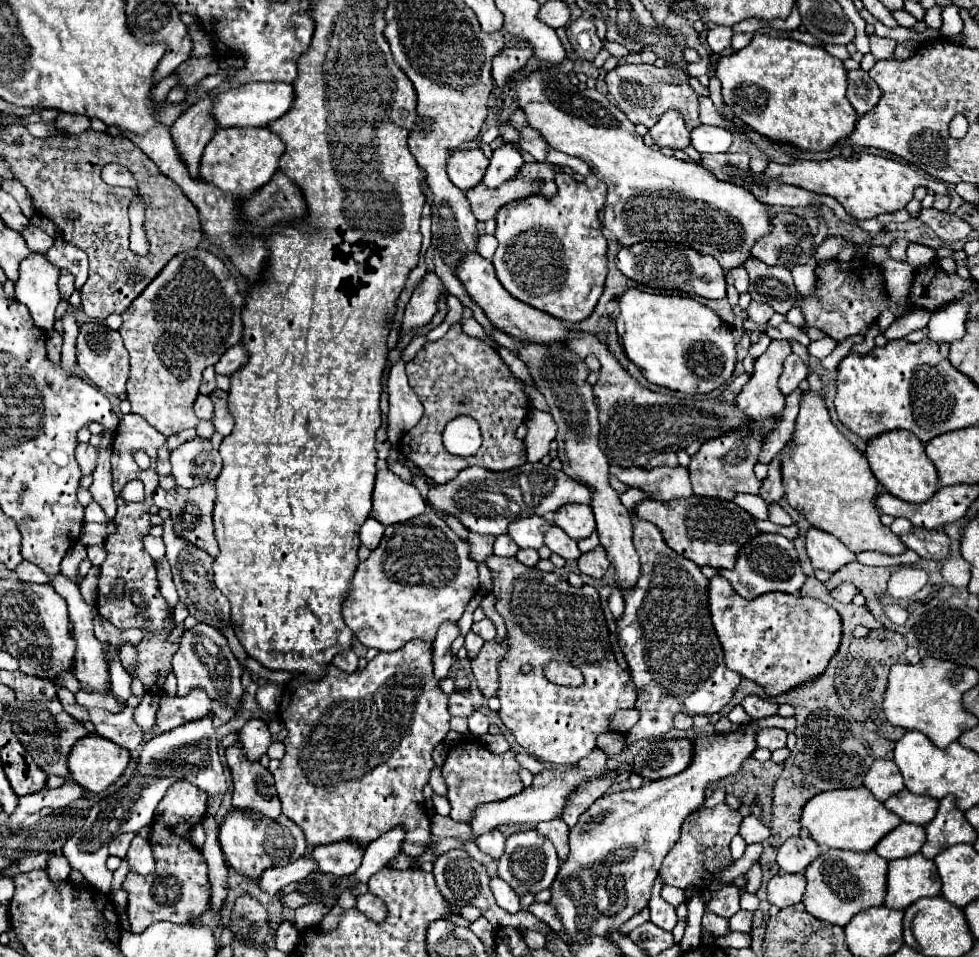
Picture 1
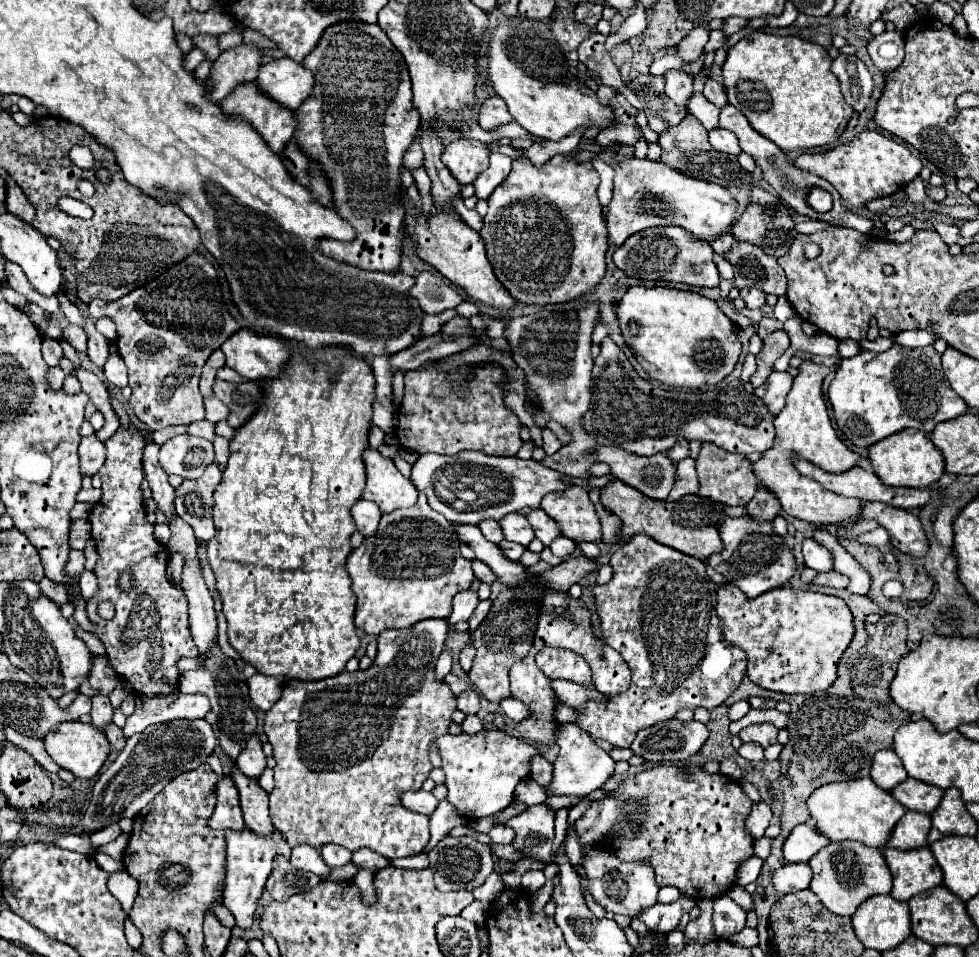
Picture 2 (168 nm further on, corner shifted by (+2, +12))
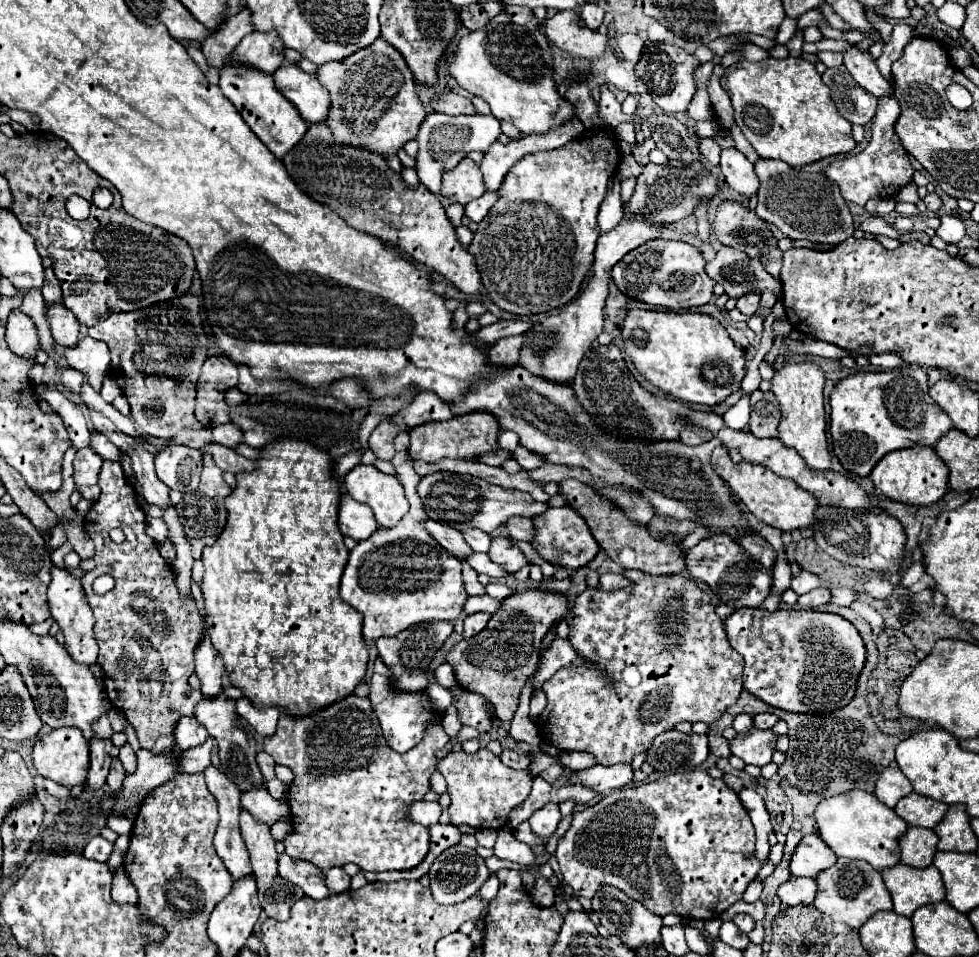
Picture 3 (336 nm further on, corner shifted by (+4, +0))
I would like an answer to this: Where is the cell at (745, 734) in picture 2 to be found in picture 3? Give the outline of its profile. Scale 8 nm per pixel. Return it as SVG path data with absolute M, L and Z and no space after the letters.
M749 728L743 736L737 734L733 740L729 740L729 748L733 756L739 756L745 764L765 766L771 762L771 756L775 752L777 736L773 730L759 730Z

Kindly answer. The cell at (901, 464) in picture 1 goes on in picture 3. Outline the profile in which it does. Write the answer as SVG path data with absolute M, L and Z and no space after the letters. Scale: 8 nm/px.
M913 446L907 450L897 450L887 454L871 472L871 480L875 490L895 502L915 504L915 506L929 506L939 502L947 492L949 468L945 462L935 454L931 446Z

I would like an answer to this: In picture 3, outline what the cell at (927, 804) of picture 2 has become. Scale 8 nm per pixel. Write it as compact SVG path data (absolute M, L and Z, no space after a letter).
M911 794L899 800L895 806L895 812L899 818L903 818L909 826L921 826L921 828L933 828L939 824L939 820L947 812L947 804L939 800L931 800L921 794Z

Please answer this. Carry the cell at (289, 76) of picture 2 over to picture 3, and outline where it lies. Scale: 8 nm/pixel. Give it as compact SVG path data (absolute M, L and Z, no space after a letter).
M283 64L275 74L275 86L295 104L303 120L325 122L329 112L329 92L315 74L303 72L297 64Z

